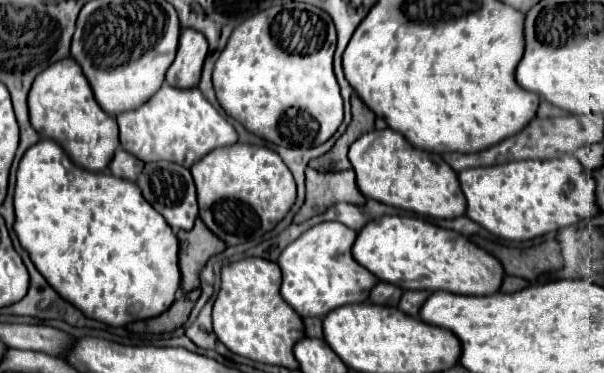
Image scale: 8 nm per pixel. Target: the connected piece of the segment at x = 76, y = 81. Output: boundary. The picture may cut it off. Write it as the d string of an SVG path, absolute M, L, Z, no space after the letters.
M73 58L59 60L37 76L29 92L29 116L33 128L37 128L43 138L57 140L67 156L85 170L99 172L101 168L107 168L119 146L117 120L101 110L81 66Z

